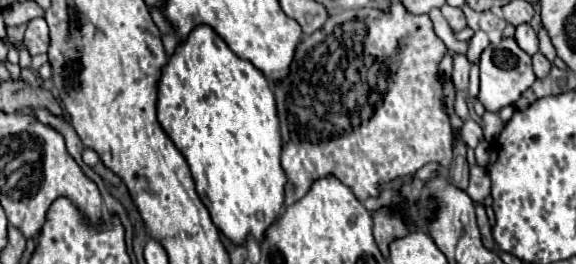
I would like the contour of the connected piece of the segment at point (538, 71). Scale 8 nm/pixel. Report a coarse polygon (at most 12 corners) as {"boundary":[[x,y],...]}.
{"boundary":[[541,53],[533,55],[537,79],[547,77],[551,63]]}

